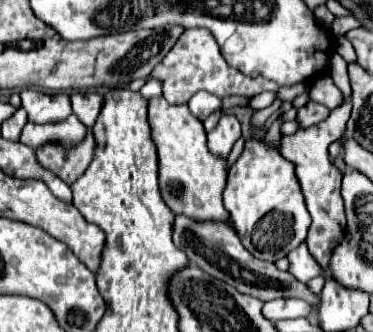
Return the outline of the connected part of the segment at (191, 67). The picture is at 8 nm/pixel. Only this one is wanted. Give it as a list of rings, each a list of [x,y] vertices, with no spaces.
[[[187,29],[183,33],[183,39],[179,39],[179,43],[169,51],[169,55],[161,61],[161,65],[157,65],[149,79],[159,79],[159,83],[163,85],[163,97],[173,103],[187,103],[197,91],[205,89],[217,97],[227,97],[227,95],[241,95],[251,99],[257,93],[263,91],[277,91],[279,85],[265,81],[265,79],[255,79],[255,77],[247,77],[241,71],[233,69],[227,65],[227,61],[223,59],[219,45],[215,43],[215,37],[211,37],[211,31],[207,29]]]

